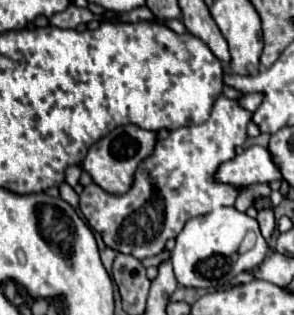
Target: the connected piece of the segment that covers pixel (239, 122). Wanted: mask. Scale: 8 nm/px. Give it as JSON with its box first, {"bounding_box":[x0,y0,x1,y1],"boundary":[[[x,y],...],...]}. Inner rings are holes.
{"bounding_box":[81,96,253,260],"boundary":[[[219,96],[213,104],[207,122],[187,128],[177,128],[167,140],[159,140],[153,156],[143,160],[135,172],[135,182],[131,190],[123,196],[113,196],[103,192],[97,184],[89,184],[81,192],[81,212],[89,226],[101,234],[103,242],[115,252],[131,254],[137,260],[155,256],[163,250],[169,238],[177,238],[187,220],[209,214],[221,206],[233,206],[239,188],[217,184],[211,174],[225,160],[235,156],[235,148],[247,140],[247,124],[253,112],[245,110],[239,102]],[[149,170],[169,170],[169,176],[159,178]],[[153,198],[153,222],[125,222],[133,212],[139,212]]]}

